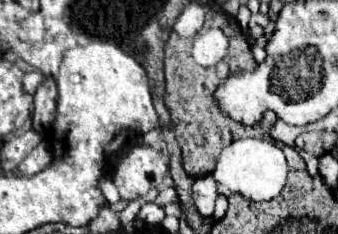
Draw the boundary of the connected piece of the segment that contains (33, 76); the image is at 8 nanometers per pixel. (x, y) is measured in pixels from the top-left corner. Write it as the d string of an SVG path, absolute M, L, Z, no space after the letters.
M39 71L27 73L27 75L23 77L23 91L25 91L25 93L29 93L29 95L33 95L33 93L35 93L35 89L41 85L41 81L43 81L43 75L41 75Z

